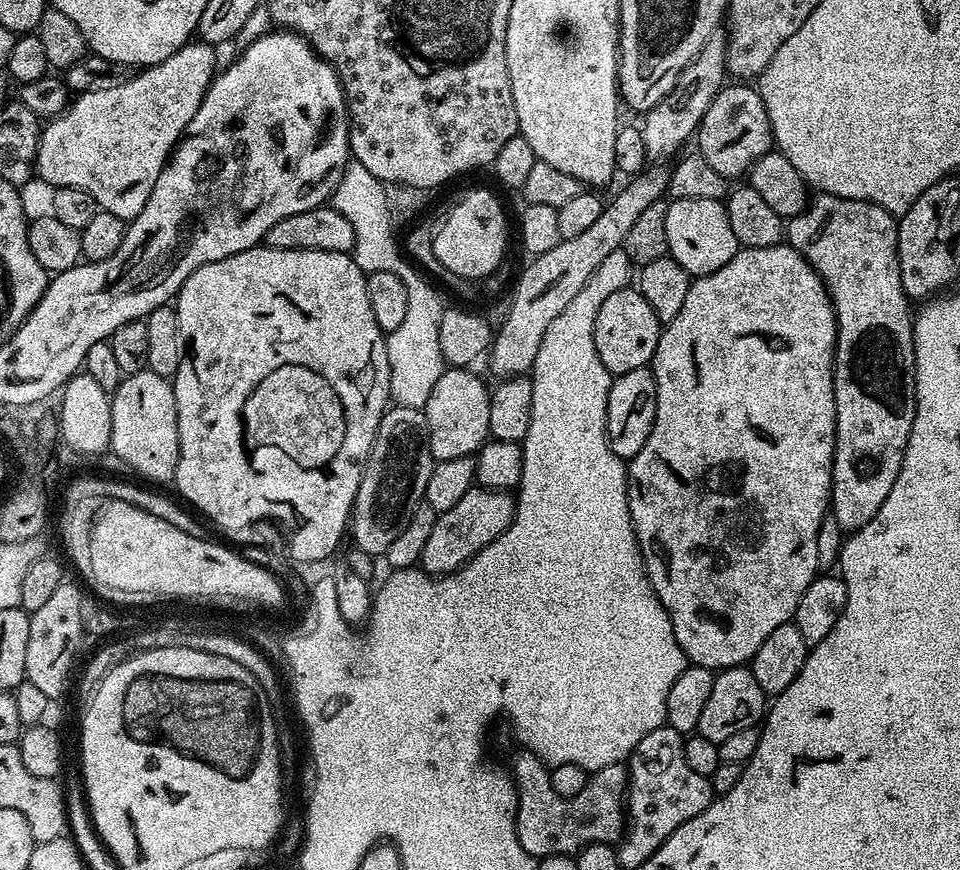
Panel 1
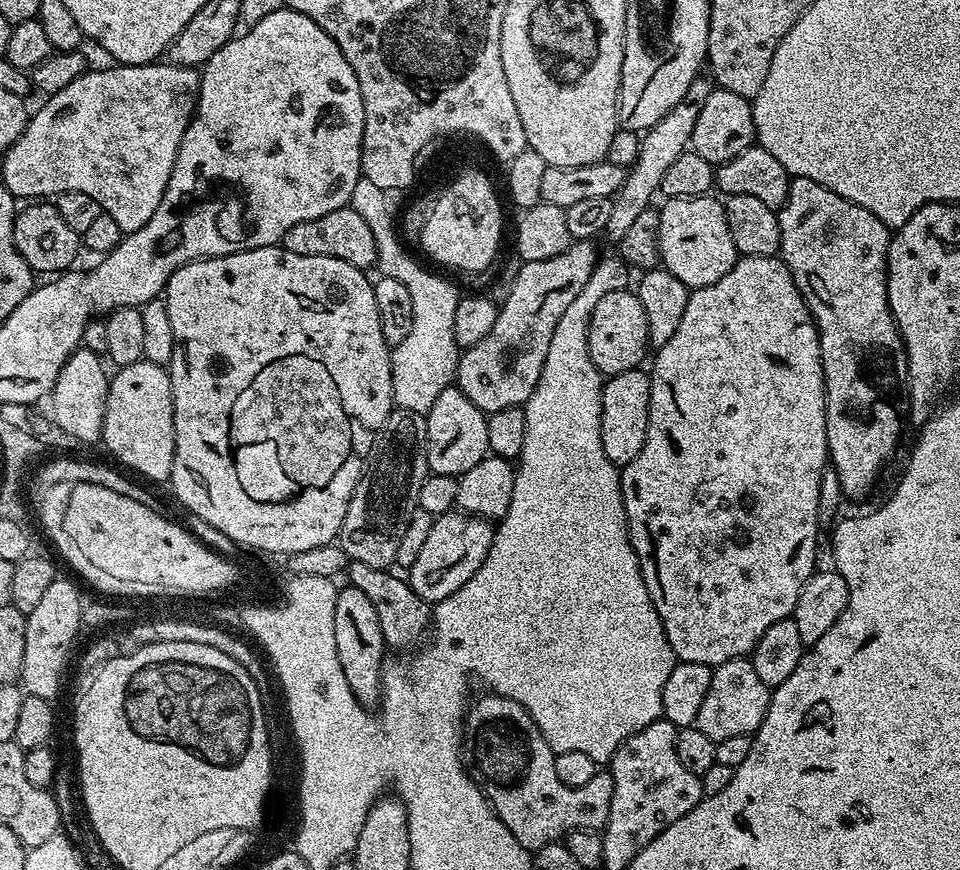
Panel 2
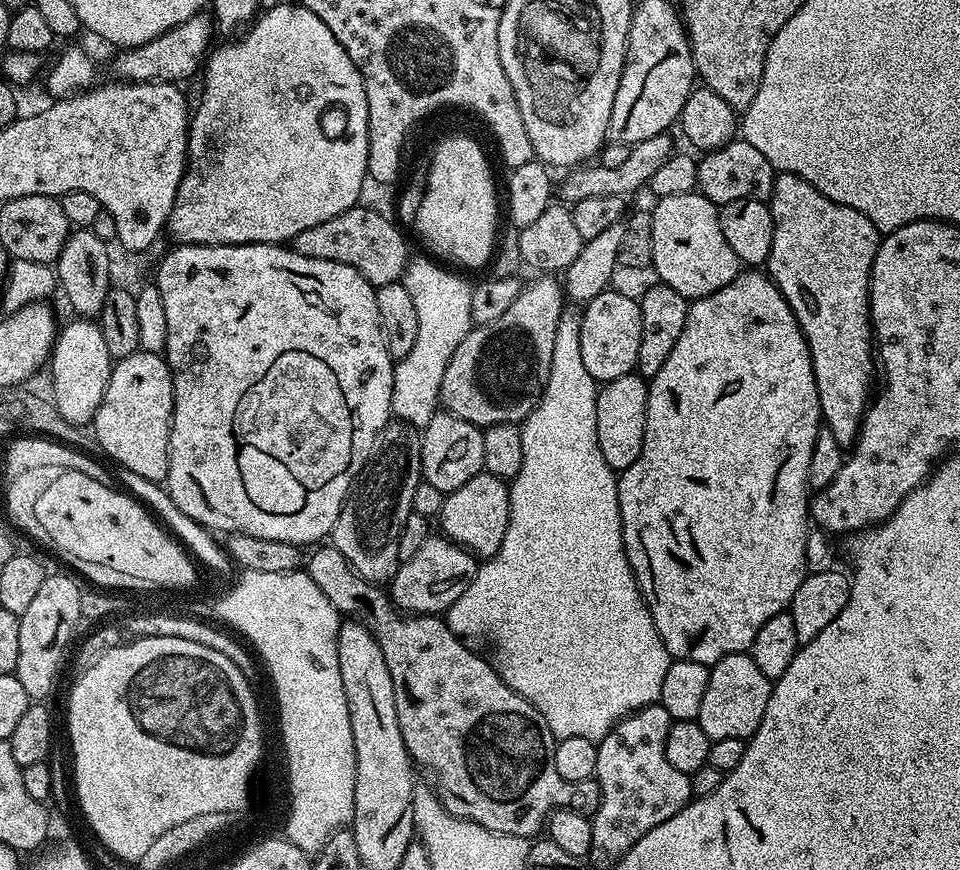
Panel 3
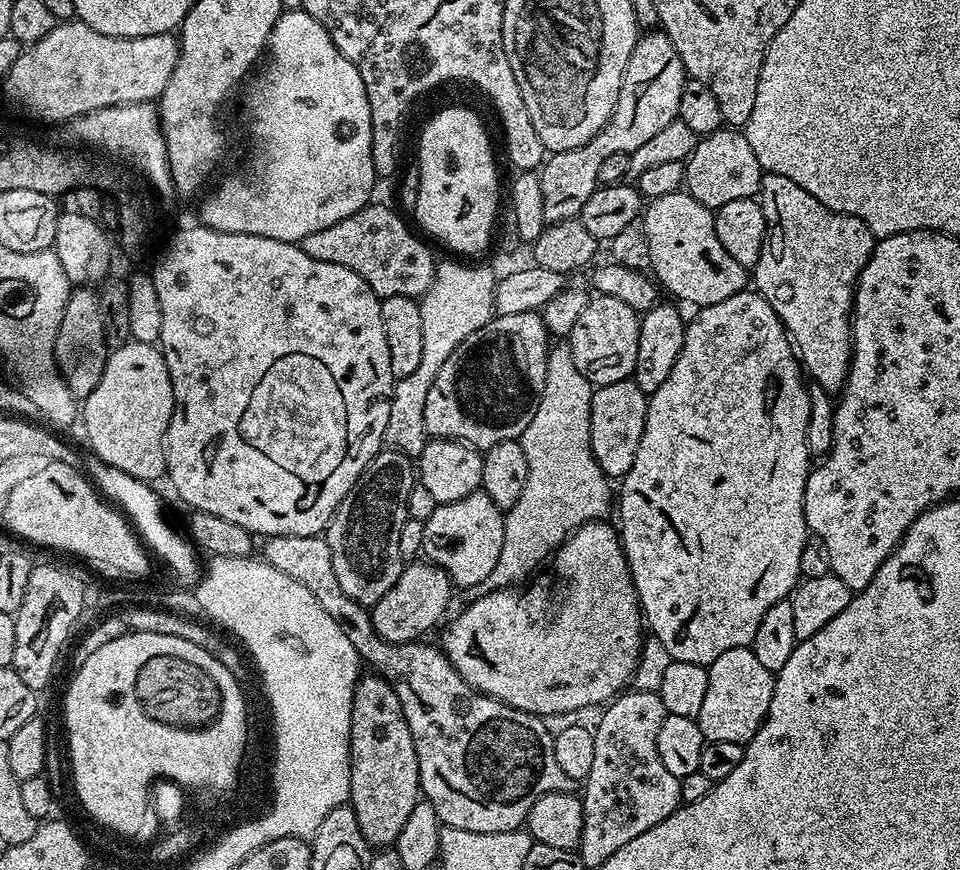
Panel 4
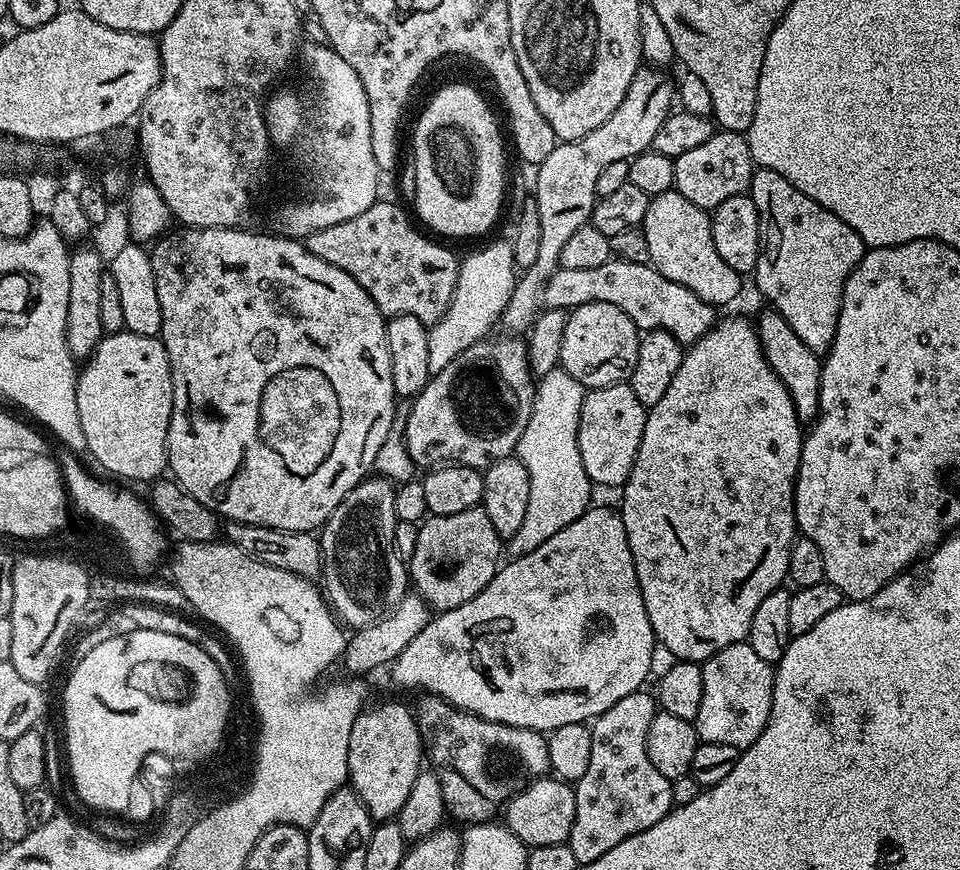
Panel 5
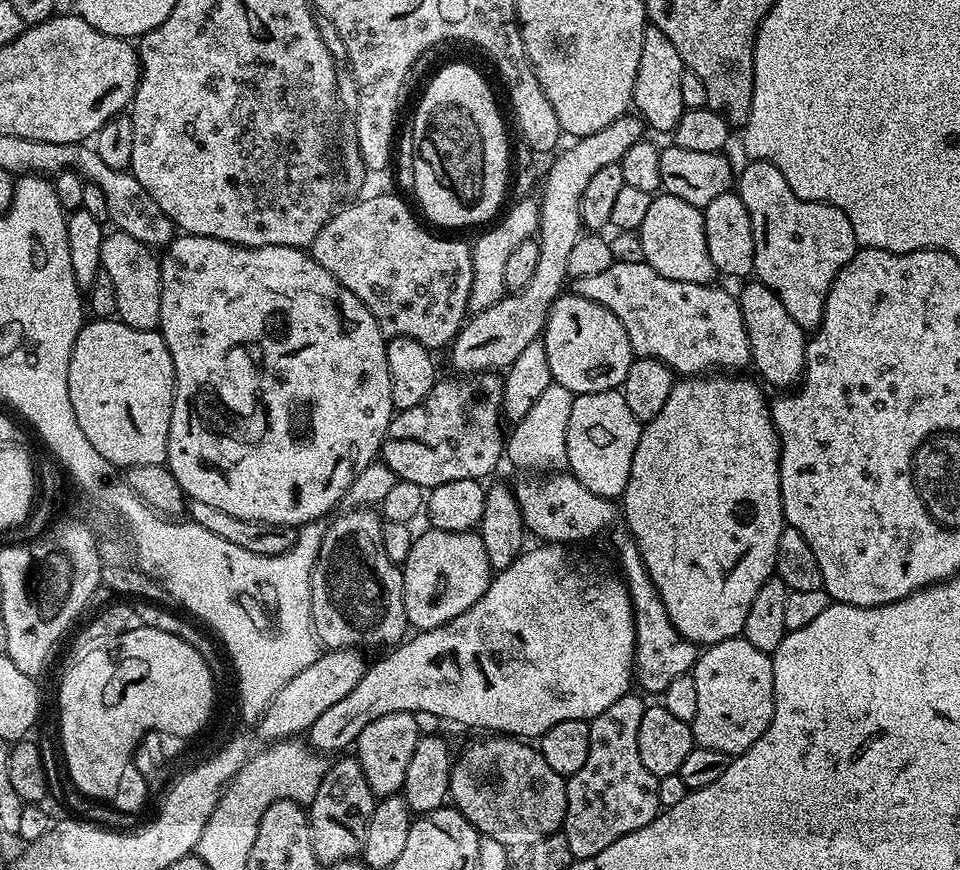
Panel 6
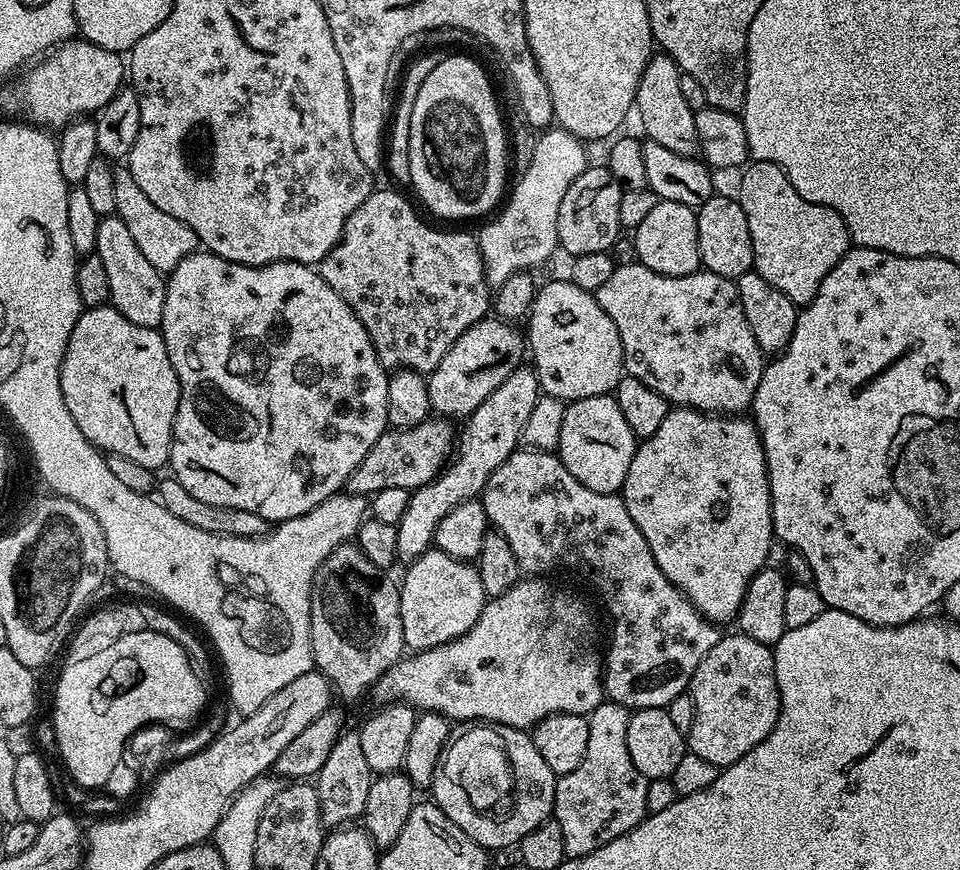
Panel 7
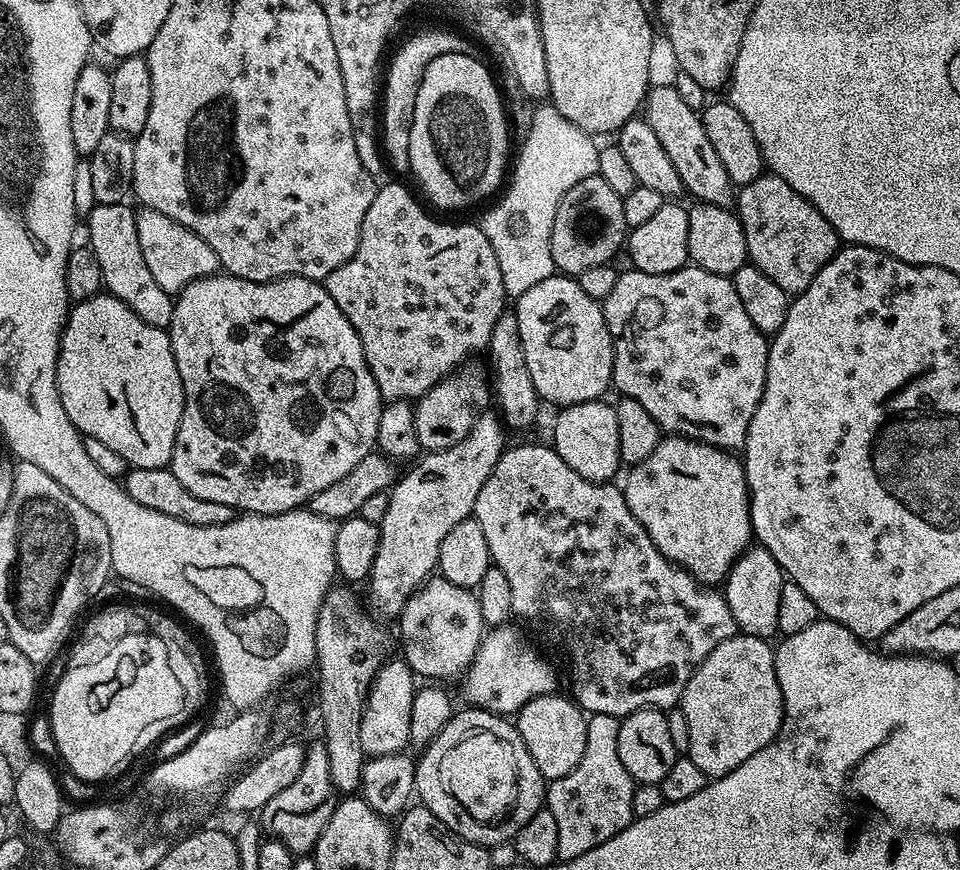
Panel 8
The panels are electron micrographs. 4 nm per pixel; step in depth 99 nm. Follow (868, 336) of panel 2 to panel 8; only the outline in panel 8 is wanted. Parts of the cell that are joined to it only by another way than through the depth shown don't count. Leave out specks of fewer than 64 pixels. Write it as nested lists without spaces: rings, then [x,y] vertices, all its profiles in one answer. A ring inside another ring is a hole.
[[[761,174],[743,185],[735,197],[734,211],[746,234],[749,261],[792,298],[814,282],[818,270],[832,260],[842,244],[820,211],[775,174]]]

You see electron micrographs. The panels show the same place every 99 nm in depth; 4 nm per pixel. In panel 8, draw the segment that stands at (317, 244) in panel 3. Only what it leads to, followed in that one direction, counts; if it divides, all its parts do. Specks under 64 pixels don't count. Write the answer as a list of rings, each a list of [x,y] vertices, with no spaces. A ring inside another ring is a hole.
[[[381,183],[377,187],[374,202],[370,202],[370,210],[362,218],[358,250],[322,283],[330,298],[338,302],[338,310],[354,326],[384,402],[415,402],[439,380],[467,365],[475,352],[487,349],[494,324],[506,311],[502,266],[498,266],[498,254],[494,254],[483,227],[479,223],[447,224],[435,220],[400,184]]]

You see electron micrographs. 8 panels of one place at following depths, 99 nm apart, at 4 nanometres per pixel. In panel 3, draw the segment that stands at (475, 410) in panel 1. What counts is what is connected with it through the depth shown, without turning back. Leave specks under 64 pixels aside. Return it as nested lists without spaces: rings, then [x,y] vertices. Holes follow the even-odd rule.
[[[437,411],[434,418],[422,429],[420,437],[420,474],[423,483],[435,486],[442,493],[458,490],[458,486],[470,482],[478,473],[484,471],[482,458],[483,431],[475,424],[466,422],[454,414]]]

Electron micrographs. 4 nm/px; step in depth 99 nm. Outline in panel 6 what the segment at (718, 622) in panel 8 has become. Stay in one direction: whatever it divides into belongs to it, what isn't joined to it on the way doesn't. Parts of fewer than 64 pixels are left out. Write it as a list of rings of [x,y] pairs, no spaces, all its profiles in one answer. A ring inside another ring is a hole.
[[[548,474],[543,478],[532,478],[536,480],[520,480],[514,484],[516,493],[516,501],[520,507],[520,513],[524,519],[525,529],[529,533],[532,532],[540,542],[549,544],[563,544],[565,546],[576,546],[579,540],[592,540],[599,532],[604,532],[607,528],[612,528],[618,524],[618,508],[616,508],[611,499],[607,496],[599,496],[598,494],[590,494],[590,490],[586,490],[586,486],[582,486],[582,482],[578,482],[570,474],[564,476],[556,476],[560,474]],[[623,534],[616,540],[616,556],[620,559],[619,575],[628,587],[628,597],[632,603],[634,614],[634,626],[636,627],[636,666],[634,680],[641,684],[648,692],[663,694],[666,686],[674,682],[674,678],[689,675],[698,655],[697,645],[691,644],[678,630],[674,630],[674,622],[666,614],[666,608],[662,606],[662,598],[646,570],[646,566],[640,557],[640,551],[631,535]]]

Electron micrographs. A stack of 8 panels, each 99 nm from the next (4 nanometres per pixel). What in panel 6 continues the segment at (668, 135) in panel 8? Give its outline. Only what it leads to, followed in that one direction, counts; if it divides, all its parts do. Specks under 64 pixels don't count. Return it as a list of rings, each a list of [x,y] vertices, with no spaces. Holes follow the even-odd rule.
[[[648,26],[642,34],[642,58],[638,58],[638,74],[634,78],[632,104],[649,129],[671,133],[678,126],[685,107],[682,102],[682,74],[686,71],[674,42],[662,34],[662,30]]]

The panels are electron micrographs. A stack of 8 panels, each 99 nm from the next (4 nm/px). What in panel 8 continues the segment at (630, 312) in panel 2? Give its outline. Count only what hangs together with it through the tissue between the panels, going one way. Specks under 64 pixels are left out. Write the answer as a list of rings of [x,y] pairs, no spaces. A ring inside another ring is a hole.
[[[553,274],[515,297],[514,303],[526,367],[541,401],[567,406],[601,399],[612,382],[614,359],[601,301],[590,298],[579,279]]]

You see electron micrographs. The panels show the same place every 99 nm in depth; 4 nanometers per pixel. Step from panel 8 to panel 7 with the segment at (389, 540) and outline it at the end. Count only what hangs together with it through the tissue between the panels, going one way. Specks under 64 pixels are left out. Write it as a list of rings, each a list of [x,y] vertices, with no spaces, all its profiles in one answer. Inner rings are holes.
[[[521,366],[514,369],[510,378],[506,378],[506,382],[502,382],[502,386],[498,386],[498,390],[494,390],[494,394],[490,394],[490,398],[486,398],[486,402],[482,402],[482,406],[478,406],[478,410],[474,410],[467,416],[463,421],[464,430],[461,434],[459,431],[458,439],[455,441],[454,455],[445,464],[443,472],[426,486],[415,489],[408,497],[406,514],[402,514],[399,524],[396,525],[398,557],[401,561],[417,560],[422,553],[433,547],[438,522],[442,522],[442,518],[446,518],[446,514],[450,514],[450,510],[454,510],[454,506],[467,500],[477,499],[483,493],[490,474],[494,474],[494,470],[498,470],[498,466],[502,466],[502,462],[506,462],[506,458],[510,458],[510,454],[517,451],[524,434],[526,421],[530,419],[530,414],[541,395],[535,368]]]

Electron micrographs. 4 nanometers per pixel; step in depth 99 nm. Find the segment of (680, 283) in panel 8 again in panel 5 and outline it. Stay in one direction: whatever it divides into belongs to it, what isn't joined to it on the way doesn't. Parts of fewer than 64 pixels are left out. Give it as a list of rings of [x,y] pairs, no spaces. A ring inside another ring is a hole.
[[[619,259],[602,262],[602,266],[590,266],[586,270],[566,270],[557,268],[544,287],[544,308],[562,308],[571,310],[590,302],[610,302],[618,306],[634,326],[644,332],[661,328],[672,332],[674,338],[682,345],[690,345],[702,338],[712,329],[718,319],[717,309],[702,302],[686,286],[670,282],[651,263],[639,264]]]

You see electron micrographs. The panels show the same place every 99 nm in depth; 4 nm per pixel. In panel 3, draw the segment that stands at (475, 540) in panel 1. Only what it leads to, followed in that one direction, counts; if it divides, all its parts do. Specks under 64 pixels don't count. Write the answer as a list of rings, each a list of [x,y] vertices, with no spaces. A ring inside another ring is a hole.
[[[430,534],[422,546],[418,546],[418,551],[411,556],[409,560],[400,561],[400,566],[396,573],[392,575],[390,581],[390,595],[393,604],[404,614],[444,614],[447,613],[448,607],[470,586],[478,567],[477,557],[473,556],[467,548],[460,547],[459,544],[449,540],[443,534]]]

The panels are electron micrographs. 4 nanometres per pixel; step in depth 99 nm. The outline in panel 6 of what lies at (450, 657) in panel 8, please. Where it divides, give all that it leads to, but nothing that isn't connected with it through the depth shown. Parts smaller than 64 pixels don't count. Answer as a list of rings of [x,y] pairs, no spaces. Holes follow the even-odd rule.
[[[433,527],[427,531],[413,539],[410,554],[402,565],[404,613],[409,625],[422,632],[449,624],[458,614],[470,610],[486,594],[494,575],[479,531],[451,532]]]

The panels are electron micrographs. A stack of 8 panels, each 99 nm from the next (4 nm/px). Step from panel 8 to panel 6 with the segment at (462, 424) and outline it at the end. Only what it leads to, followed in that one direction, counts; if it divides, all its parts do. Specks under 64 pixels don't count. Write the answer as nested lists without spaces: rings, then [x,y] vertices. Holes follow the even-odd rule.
[[[625,114],[616,119],[610,126],[606,126],[594,134],[573,139],[571,141],[572,145],[565,152],[560,150],[555,153],[554,159],[556,161],[549,166],[548,173],[543,173],[542,187],[538,192],[538,203],[540,206],[540,231],[538,233],[540,253],[538,254],[538,267],[534,269],[530,282],[526,282],[523,290],[501,295],[499,299],[484,309],[483,312],[469,315],[465,319],[464,324],[460,328],[460,333],[457,334],[455,340],[450,345],[452,364],[457,368],[455,370],[457,373],[499,373],[501,370],[509,368],[514,362],[514,358],[518,358],[518,354],[522,354],[522,350],[526,350],[526,346],[530,346],[530,342],[541,339],[548,312],[552,309],[552,304],[555,300],[562,295],[563,288],[560,287],[564,283],[565,287],[570,280],[566,265],[570,262],[570,250],[574,247],[574,242],[578,242],[578,238],[582,235],[582,225],[580,222],[582,190],[586,190],[590,178],[594,178],[594,174],[598,174],[598,170],[602,170],[602,166],[619,164],[622,154],[626,154],[626,150],[630,150],[630,146],[634,146],[634,142],[641,140],[645,132],[646,125],[639,115]]]

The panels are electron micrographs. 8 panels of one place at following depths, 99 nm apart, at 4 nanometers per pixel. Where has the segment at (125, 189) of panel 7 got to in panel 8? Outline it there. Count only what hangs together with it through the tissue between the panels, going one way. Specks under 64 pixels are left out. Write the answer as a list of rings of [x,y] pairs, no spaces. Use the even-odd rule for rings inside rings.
[[[141,207],[136,212],[138,226],[138,246],[142,246],[142,258],[146,258],[146,267],[154,277],[154,282],[162,286],[162,290],[179,294],[190,282],[201,280],[207,276],[217,275],[221,271],[220,259],[194,230],[182,226],[182,222],[174,222],[174,218],[166,218],[159,210]]]

